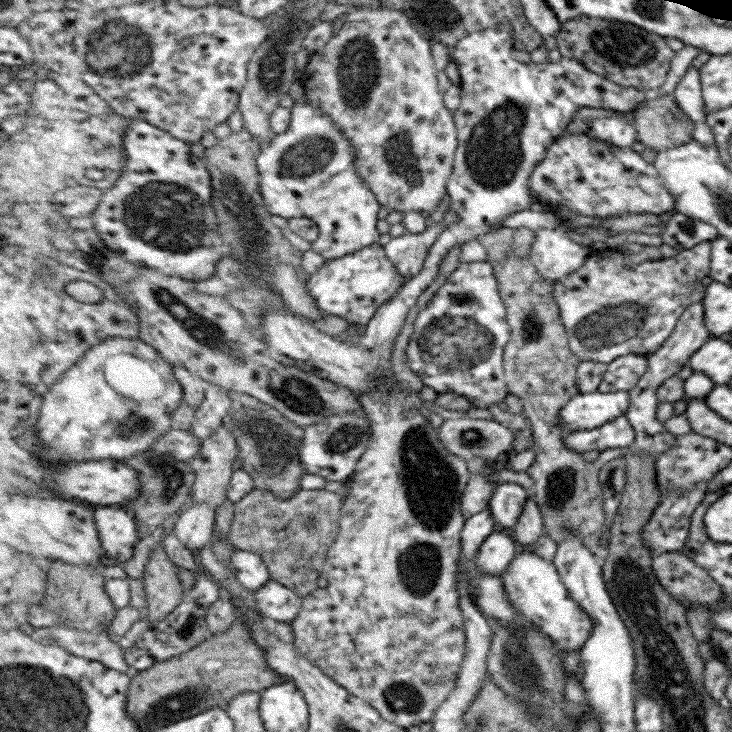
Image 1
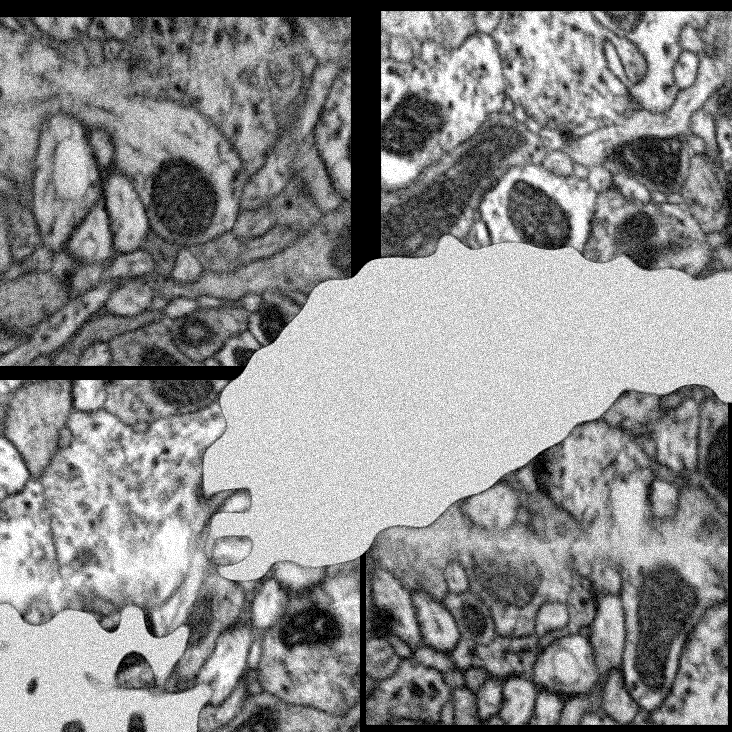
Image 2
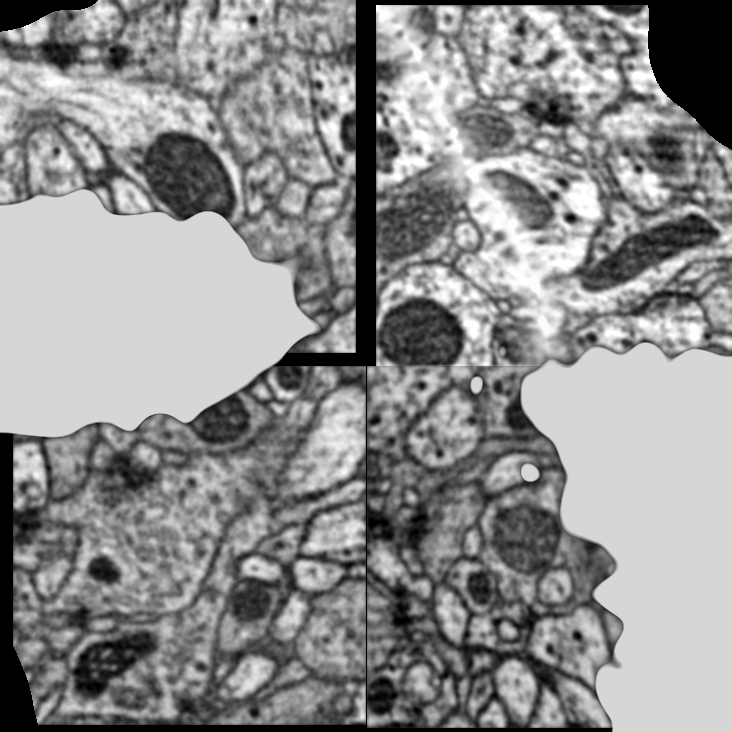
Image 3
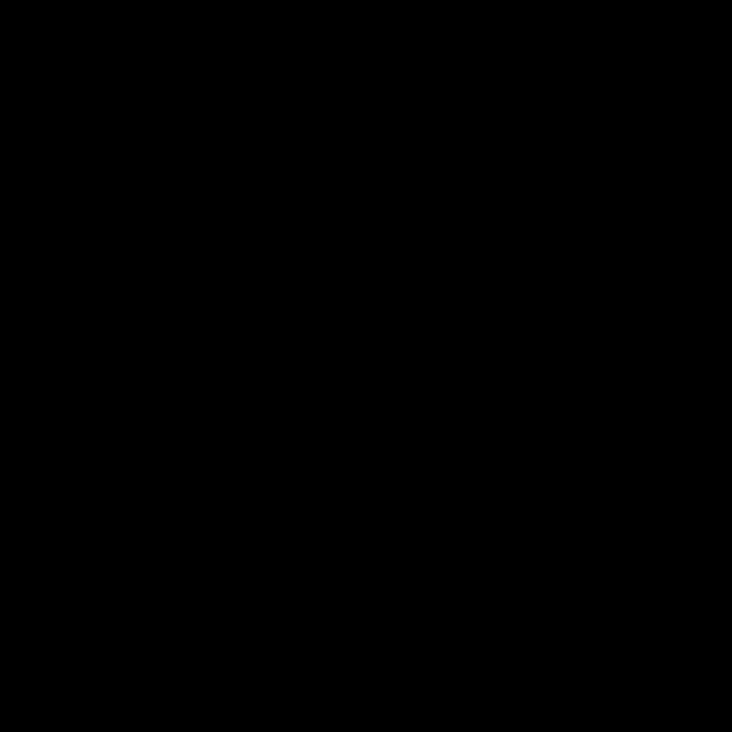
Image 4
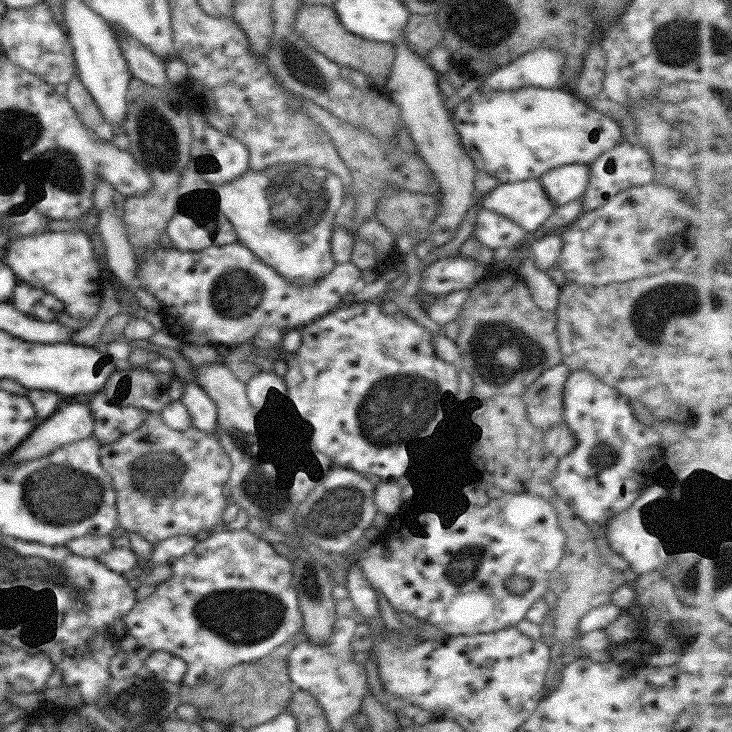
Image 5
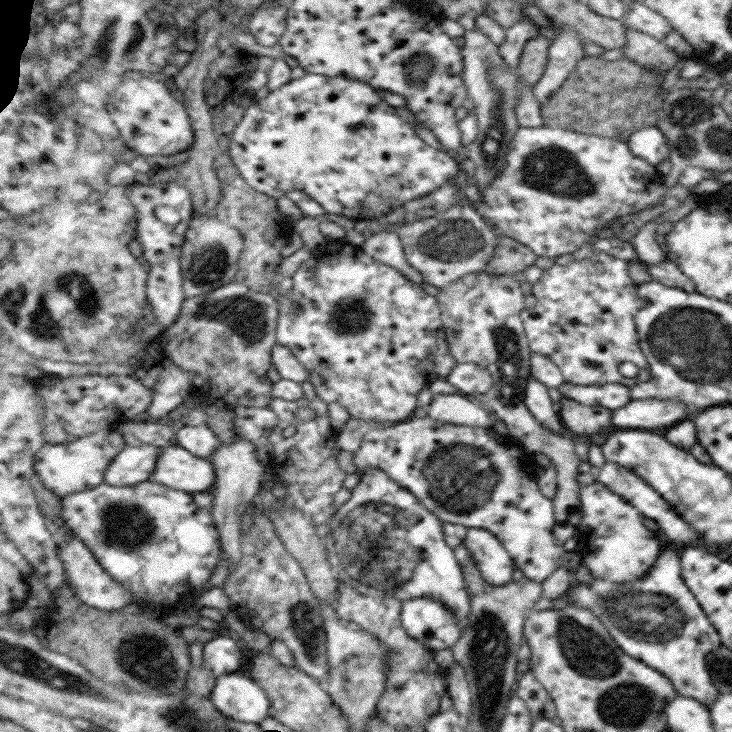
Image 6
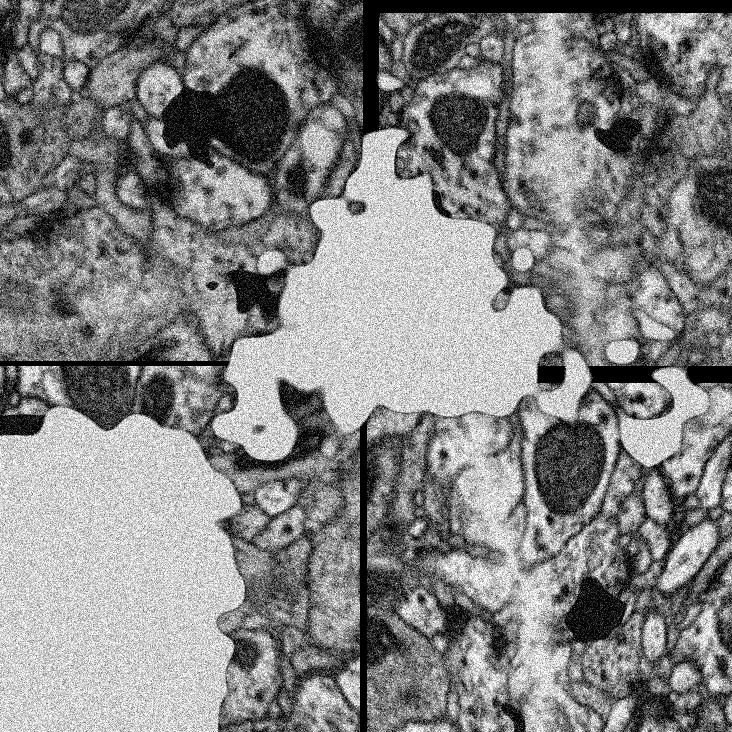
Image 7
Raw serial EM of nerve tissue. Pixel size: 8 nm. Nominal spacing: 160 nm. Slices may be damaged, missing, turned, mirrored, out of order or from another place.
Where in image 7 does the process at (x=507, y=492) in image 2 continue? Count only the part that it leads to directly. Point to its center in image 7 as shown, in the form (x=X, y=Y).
(x=683, y=560)

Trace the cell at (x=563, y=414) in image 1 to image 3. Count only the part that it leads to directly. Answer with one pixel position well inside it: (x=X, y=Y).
(x=452, y=617)

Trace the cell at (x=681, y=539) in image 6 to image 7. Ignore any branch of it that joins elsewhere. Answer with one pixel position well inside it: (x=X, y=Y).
(x=709, y=488)

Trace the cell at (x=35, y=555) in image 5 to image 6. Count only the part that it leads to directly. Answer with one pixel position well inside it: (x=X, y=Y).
(x=711, y=244)

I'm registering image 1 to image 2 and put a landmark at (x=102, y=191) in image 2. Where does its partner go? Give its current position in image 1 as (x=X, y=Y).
(x=92, y=500)

